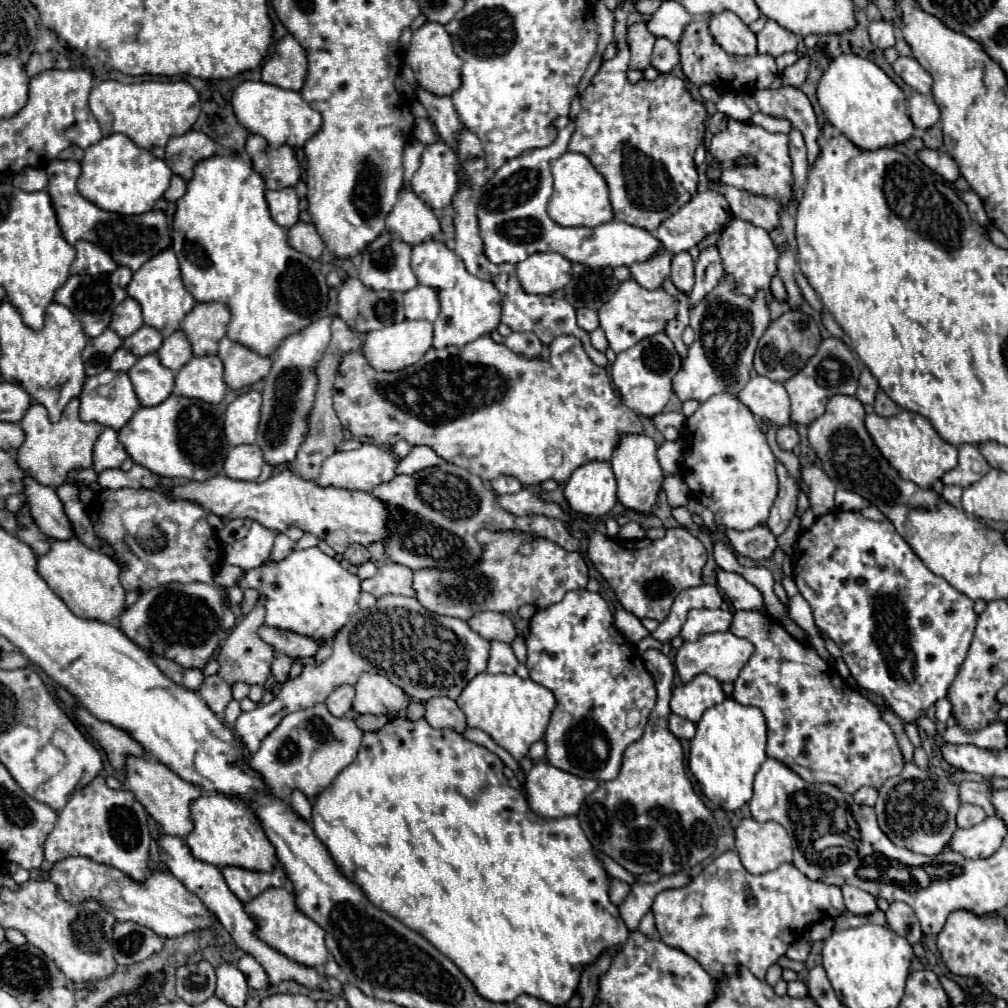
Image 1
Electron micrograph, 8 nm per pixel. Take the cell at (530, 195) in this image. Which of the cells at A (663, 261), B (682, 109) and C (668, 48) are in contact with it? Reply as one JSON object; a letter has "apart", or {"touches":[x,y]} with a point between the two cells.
{"A":{"touches":[647,260]},"B":{"touches":[633,225]},"C":"apart"}

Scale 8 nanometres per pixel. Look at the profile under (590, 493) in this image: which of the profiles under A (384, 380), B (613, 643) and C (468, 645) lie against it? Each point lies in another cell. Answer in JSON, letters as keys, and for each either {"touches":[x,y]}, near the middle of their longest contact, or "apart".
{"A":{"touches":[583,464]},"B":"apart","C":"apart"}

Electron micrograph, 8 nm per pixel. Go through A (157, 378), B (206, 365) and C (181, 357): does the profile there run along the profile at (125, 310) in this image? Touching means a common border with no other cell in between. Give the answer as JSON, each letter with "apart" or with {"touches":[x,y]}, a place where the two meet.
{"A":"apart","B":"apart","C":"apart"}

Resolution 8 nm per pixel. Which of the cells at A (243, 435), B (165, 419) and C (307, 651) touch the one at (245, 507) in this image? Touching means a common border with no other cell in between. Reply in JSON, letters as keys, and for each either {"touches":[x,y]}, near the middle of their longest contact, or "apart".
{"A":"apart","B":{"touches":[201,481]},"C":"apart"}

